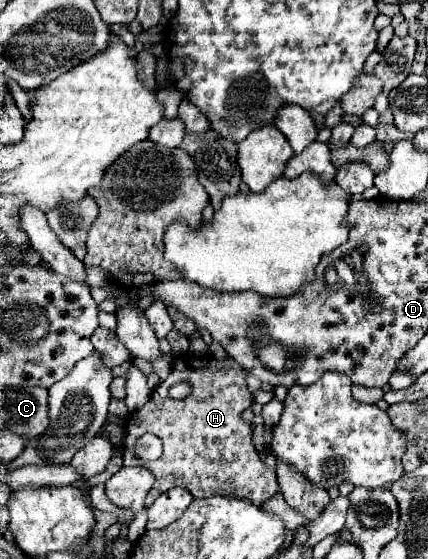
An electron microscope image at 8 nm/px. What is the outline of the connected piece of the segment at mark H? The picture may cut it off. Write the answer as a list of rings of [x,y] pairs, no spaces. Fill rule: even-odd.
[[[191,354],[179,356],[171,374],[153,390],[147,404],[129,414],[125,420],[127,436],[123,442],[123,466],[143,466],[155,474],[155,484],[145,498],[147,506],[151,506],[157,496],[177,486],[189,490],[195,498],[233,496],[255,506],[261,506],[279,492],[275,474],[259,460],[251,442],[251,424],[241,418],[241,412],[253,404],[245,374],[247,370],[233,358],[217,362],[213,358]],[[179,382],[193,386],[193,392],[183,400],[169,396],[169,388]],[[145,432],[159,436],[163,442],[163,454],[153,462],[137,460],[133,454],[137,438]]]

